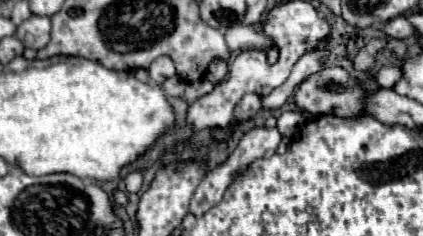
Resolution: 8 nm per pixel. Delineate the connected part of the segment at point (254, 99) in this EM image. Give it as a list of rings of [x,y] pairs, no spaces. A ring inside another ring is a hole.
[[[246,94],[246,98],[242,98],[242,106],[238,106],[238,114],[234,114],[236,122],[244,122],[248,118],[252,118],[254,114],[258,114],[260,110],[260,100],[256,94]]]

